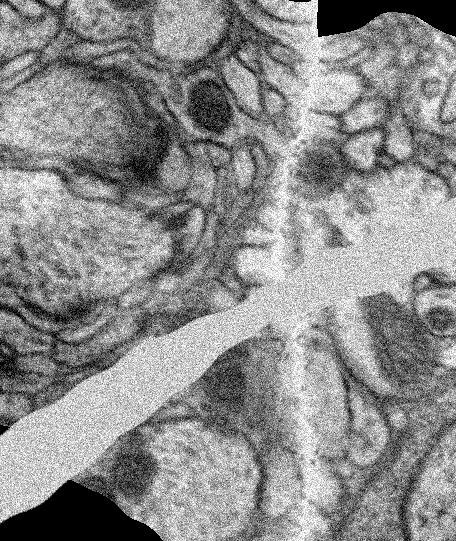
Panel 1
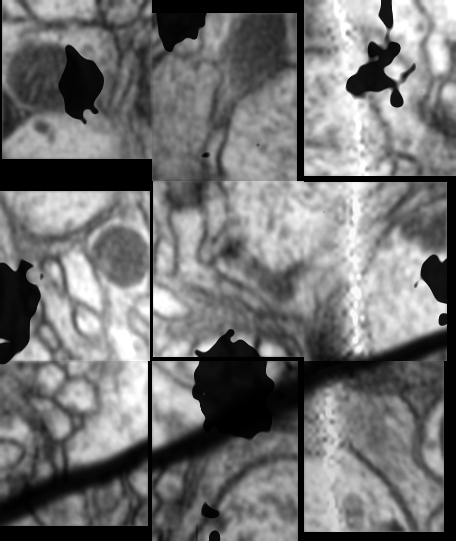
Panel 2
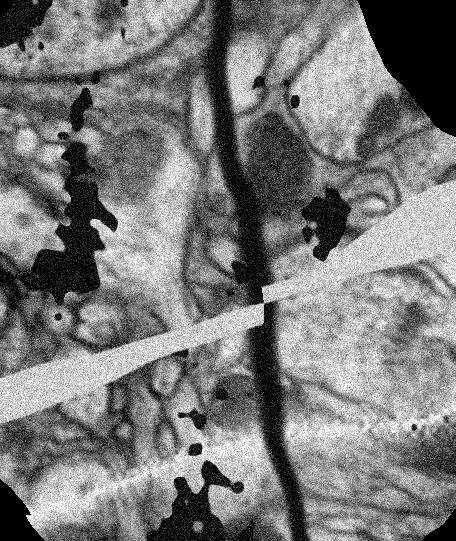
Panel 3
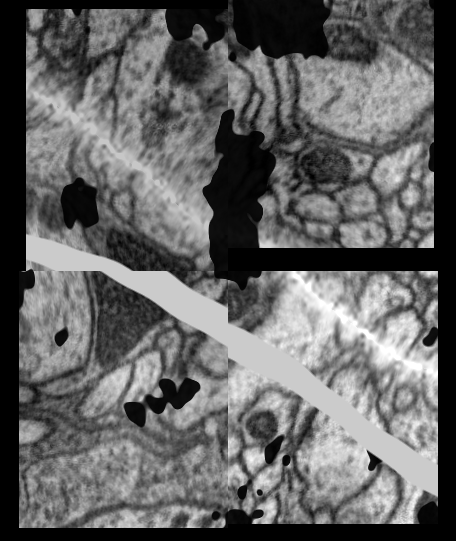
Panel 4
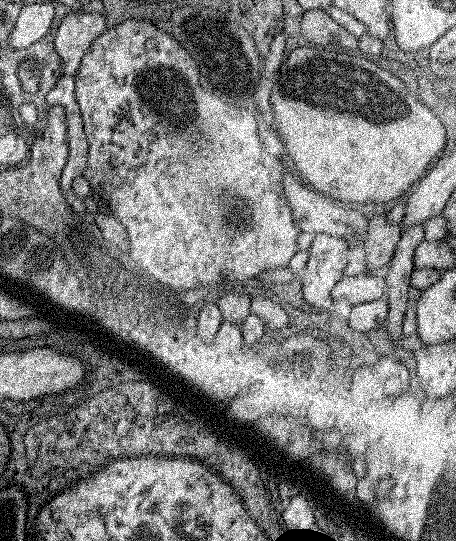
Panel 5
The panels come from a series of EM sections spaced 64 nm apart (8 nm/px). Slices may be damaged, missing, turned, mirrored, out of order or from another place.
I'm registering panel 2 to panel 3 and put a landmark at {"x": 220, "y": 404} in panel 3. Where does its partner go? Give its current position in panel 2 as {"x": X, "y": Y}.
{"x": 107, "y": 264}

